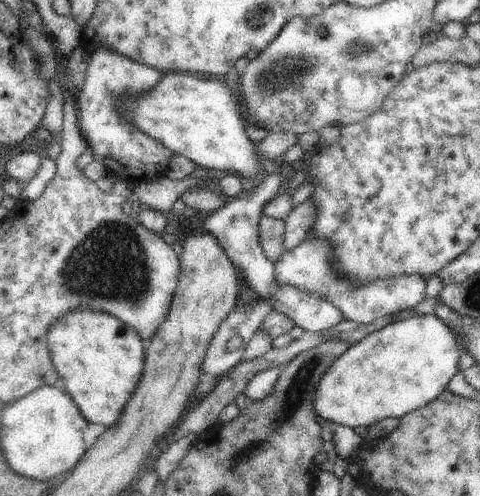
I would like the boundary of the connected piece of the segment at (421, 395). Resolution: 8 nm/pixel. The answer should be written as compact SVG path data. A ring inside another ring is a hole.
M418 315L396 321L375 333L370 333L352 345L318 380L313 396L313 413L321 421L328 421L349 429L372 426L384 418L399 418L430 404L459 372L461 352L458 334L436 315Z

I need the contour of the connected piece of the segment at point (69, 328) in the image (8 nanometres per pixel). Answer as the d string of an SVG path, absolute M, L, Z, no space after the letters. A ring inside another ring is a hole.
M76 309L66 311L49 326L47 345L63 388L81 413L90 422L113 427L137 389L144 366L145 342L115 316L94 309Z

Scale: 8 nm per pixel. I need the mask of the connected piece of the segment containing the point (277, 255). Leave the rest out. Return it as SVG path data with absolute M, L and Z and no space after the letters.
M262 215L259 222L259 243L267 259L278 264L286 252L283 248L285 239L285 220Z

